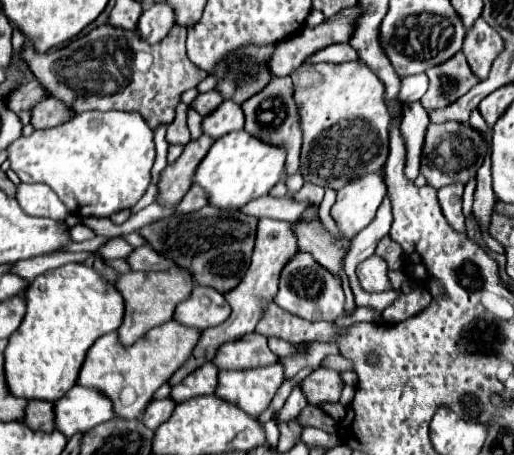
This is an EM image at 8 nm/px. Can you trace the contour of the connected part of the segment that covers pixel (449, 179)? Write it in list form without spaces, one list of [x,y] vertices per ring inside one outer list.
[[[459,121],[447,123],[429,123],[425,133],[425,143],[421,151],[421,169],[419,173],[427,179],[427,185],[441,189],[451,183],[467,183],[477,175],[477,169],[483,165],[489,143],[487,139],[473,129],[469,123],[461,125]]]

